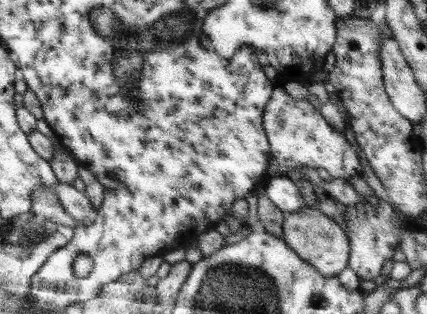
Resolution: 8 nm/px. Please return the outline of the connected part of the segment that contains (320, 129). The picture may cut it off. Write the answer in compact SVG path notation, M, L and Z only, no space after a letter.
M282 83L277 84L263 113L263 127L269 142L272 160L268 170L278 170L280 175L299 171L300 166L310 166L314 170L323 168L333 179L346 180L364 178L363 167L358 154L342 132L334 130L309 101L290 97Z

